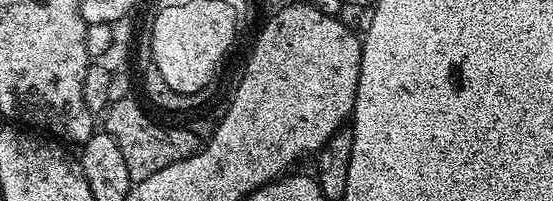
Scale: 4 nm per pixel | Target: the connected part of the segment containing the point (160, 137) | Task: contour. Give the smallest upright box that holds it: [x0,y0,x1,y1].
[103,97,199,182]

